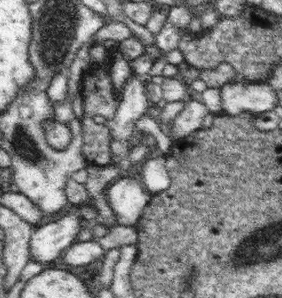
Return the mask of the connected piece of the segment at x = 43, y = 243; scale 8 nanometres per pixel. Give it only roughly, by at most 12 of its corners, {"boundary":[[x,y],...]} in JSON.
{"boundary":[[69,206],[61,218],[36,227],[30,260],[59,261],[80,231]]}

